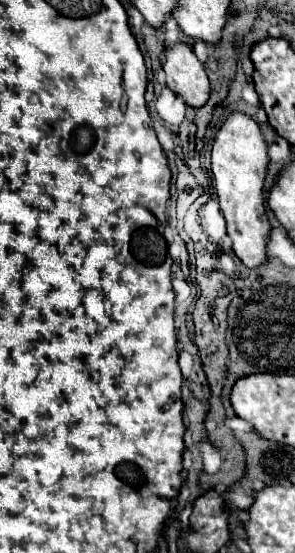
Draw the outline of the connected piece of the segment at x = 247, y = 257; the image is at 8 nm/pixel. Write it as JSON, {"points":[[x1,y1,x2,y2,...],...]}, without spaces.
{"points":[[231,114,213,140,211,170,219,206,227,220,227,234,233,242,233,252,247,268,257,268,269,260,267,238,273,226,269,224,269,218,265,218,263,204,263,182,267,176,267,166,267,144,257,122,247,114]]}

